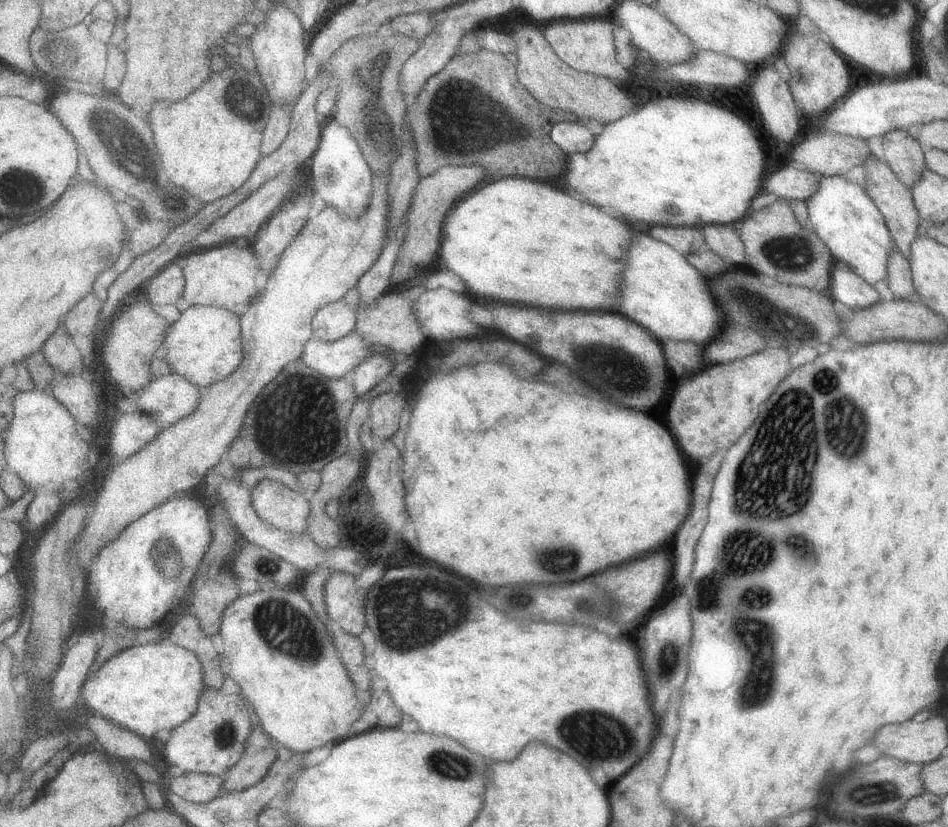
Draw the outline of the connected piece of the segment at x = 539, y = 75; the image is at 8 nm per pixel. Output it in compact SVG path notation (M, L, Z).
M525 24L515 26L513 38L519 42L517 44L517 56L519 56L517 66L519 66L519 74L521 74L521 84L543 106L573 112L579 116L581 122L597 120L601 126L607 126L611 122L617 122L617 120L641 110L627 94L627 88L615 86L615 82L605 76L579 72L573 66L569 66L563 58L559 58L559 54L547 40L547 32L543 28L525 26Z

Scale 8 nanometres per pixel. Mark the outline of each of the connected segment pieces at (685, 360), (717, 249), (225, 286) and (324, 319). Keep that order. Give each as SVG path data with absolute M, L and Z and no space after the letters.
M659 340L659 344L663 344L663 352L667 354L667 362L675 366L675 372L689 372L689 376L693 376L693 372L699 372L701 364L703 364L703 352L701 346L695 342L683 342L683 340Z
M707 224L701 228L705 248L717 254L731 268L745 268L745 246L739 240L739 234L729 224Z
M219 244L211 248L201 248L195 252L187 252L183 260L183 270L187 278L185 306L215 306L227 310L245 310L251 300L257 296L257 274L259 274L259 258L247 248L239 248L235 244Z
M345 300L329 304L319 310L315 316L315 336L325 342L337 342L357 332L359 328L359 312L357 308L345 304Z

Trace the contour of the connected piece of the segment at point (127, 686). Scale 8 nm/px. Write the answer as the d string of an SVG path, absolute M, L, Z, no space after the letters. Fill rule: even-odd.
M167 638L163 642L123 650L121 654L107 660L97 672L91 674L91 678L83 686L83 700L89 712L115 720L117 724L137 732L147 740L161 730L173 732L181 724L187 724L187 720L191 720L191 716L199 712L199 698L203 696L203 692L207 692L207 686L203 684L203 662L191 650L175 646L171 638Z

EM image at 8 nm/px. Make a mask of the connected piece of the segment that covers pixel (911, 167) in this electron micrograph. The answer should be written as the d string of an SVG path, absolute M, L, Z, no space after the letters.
M893 130L883 136L883 154L885 164L909 190L927 168L921 144L905 130Z

